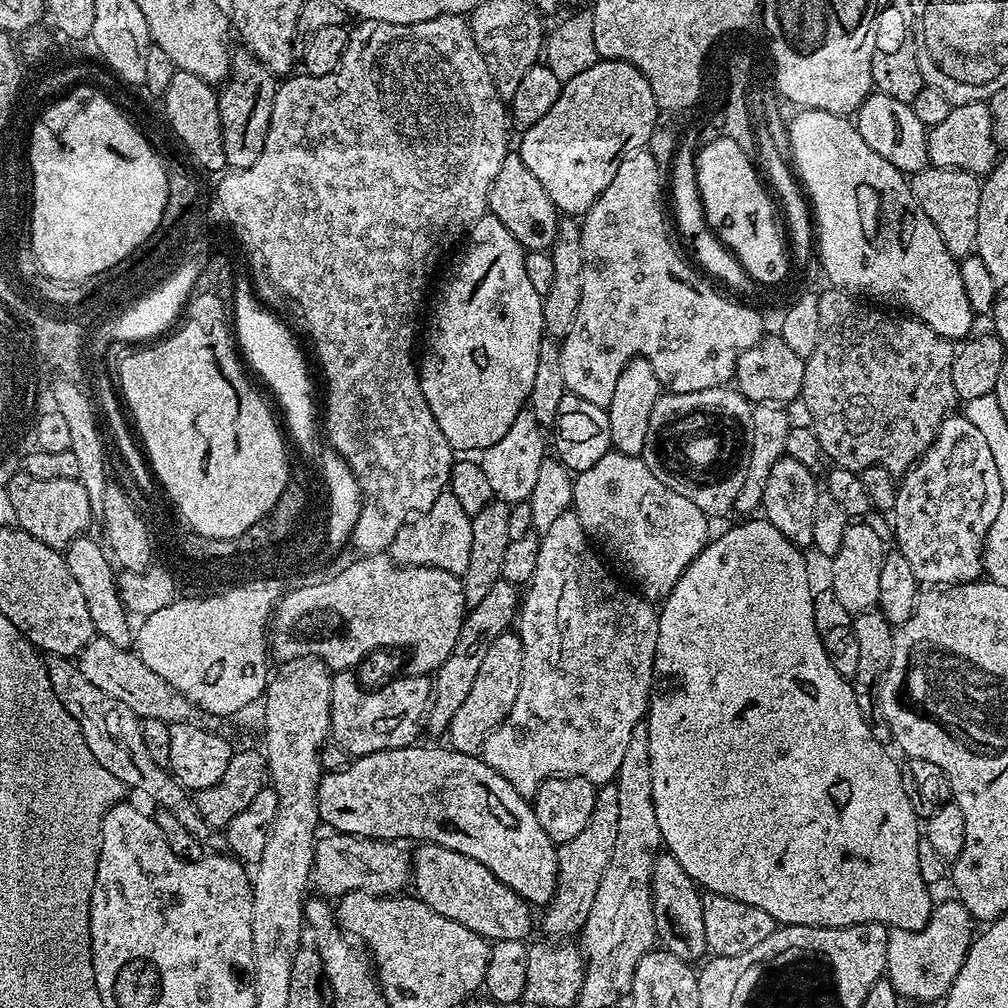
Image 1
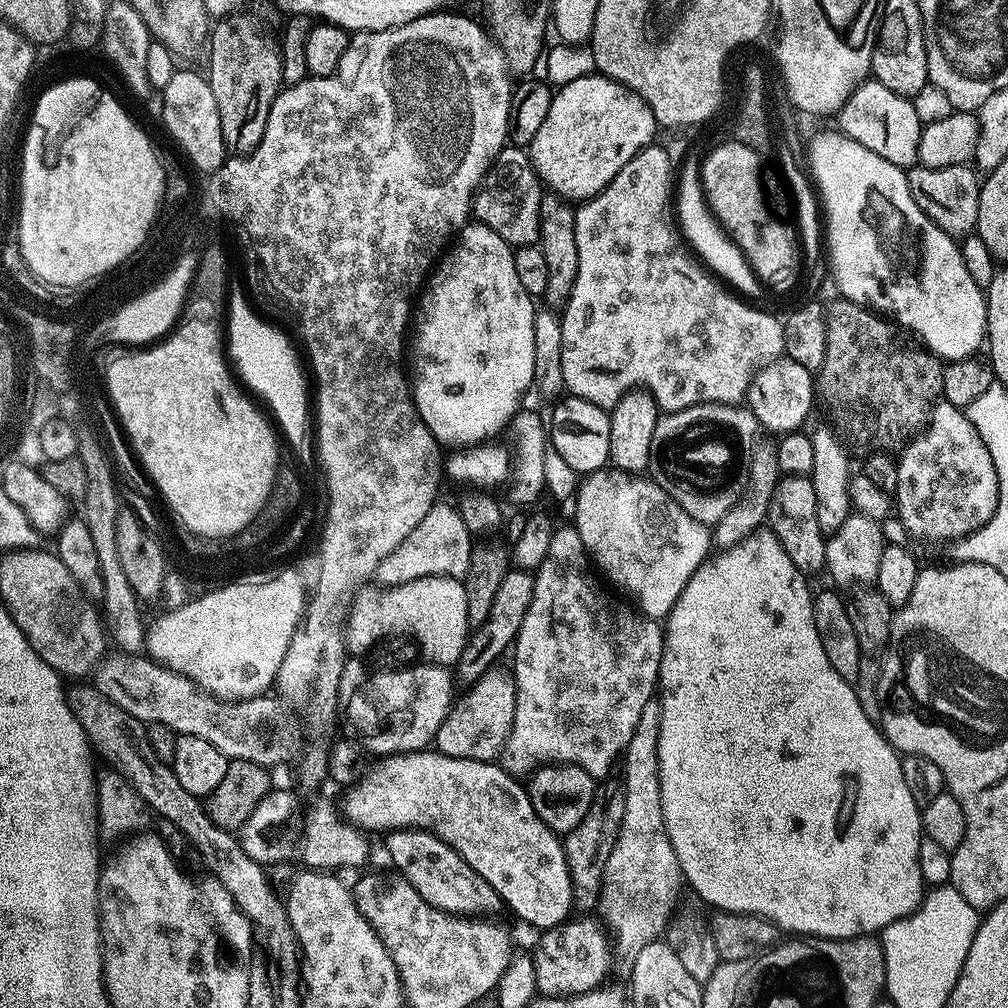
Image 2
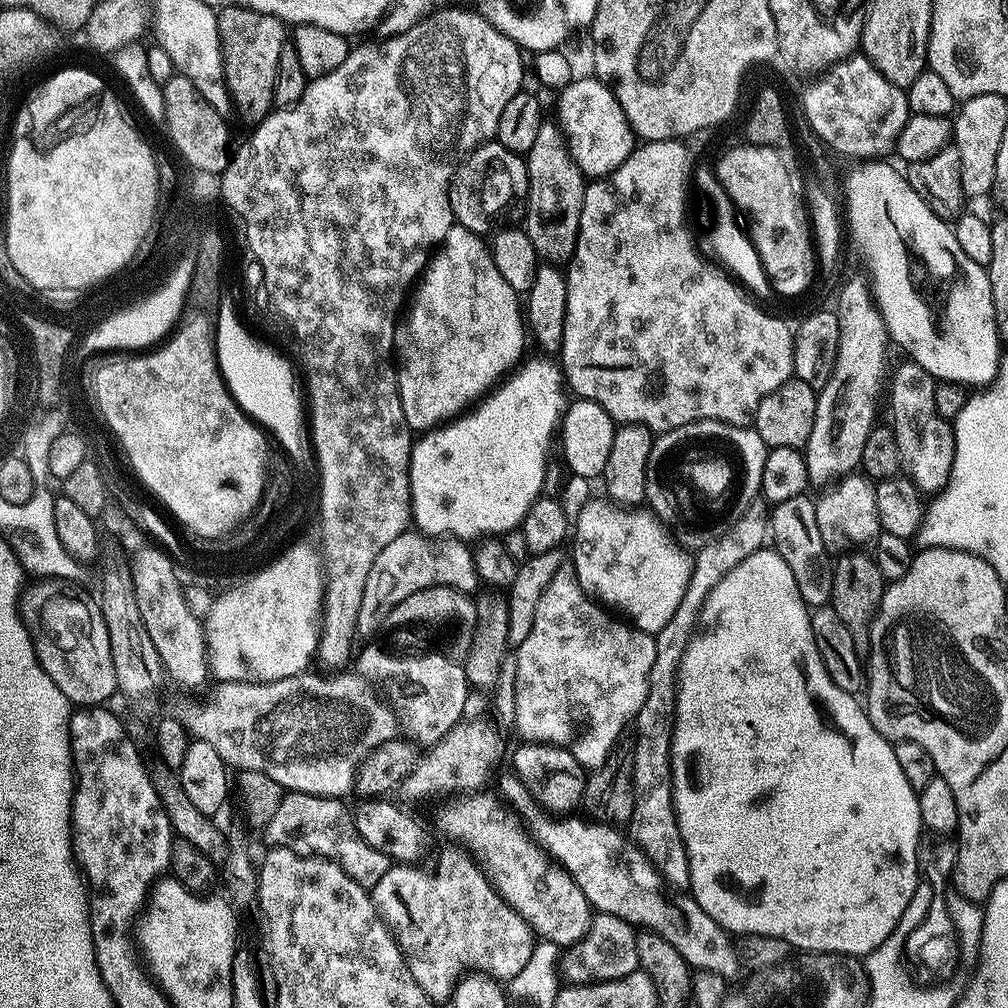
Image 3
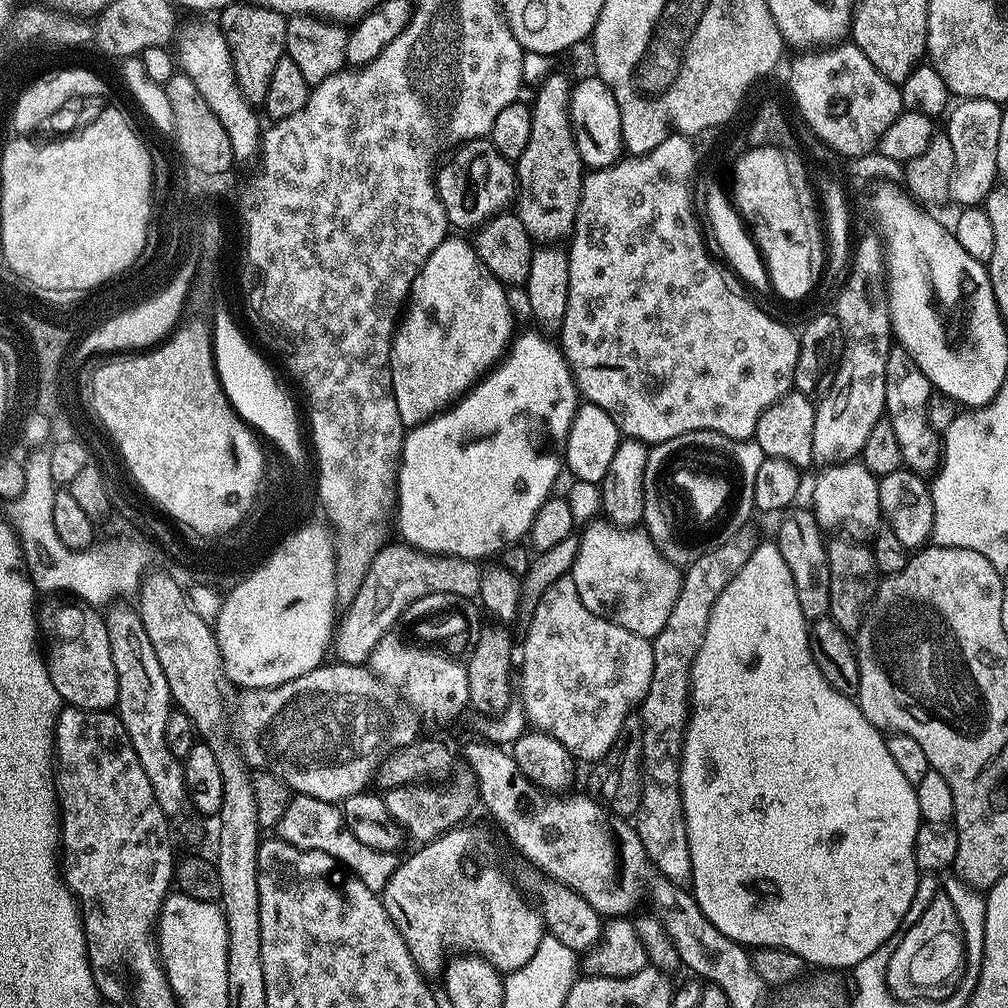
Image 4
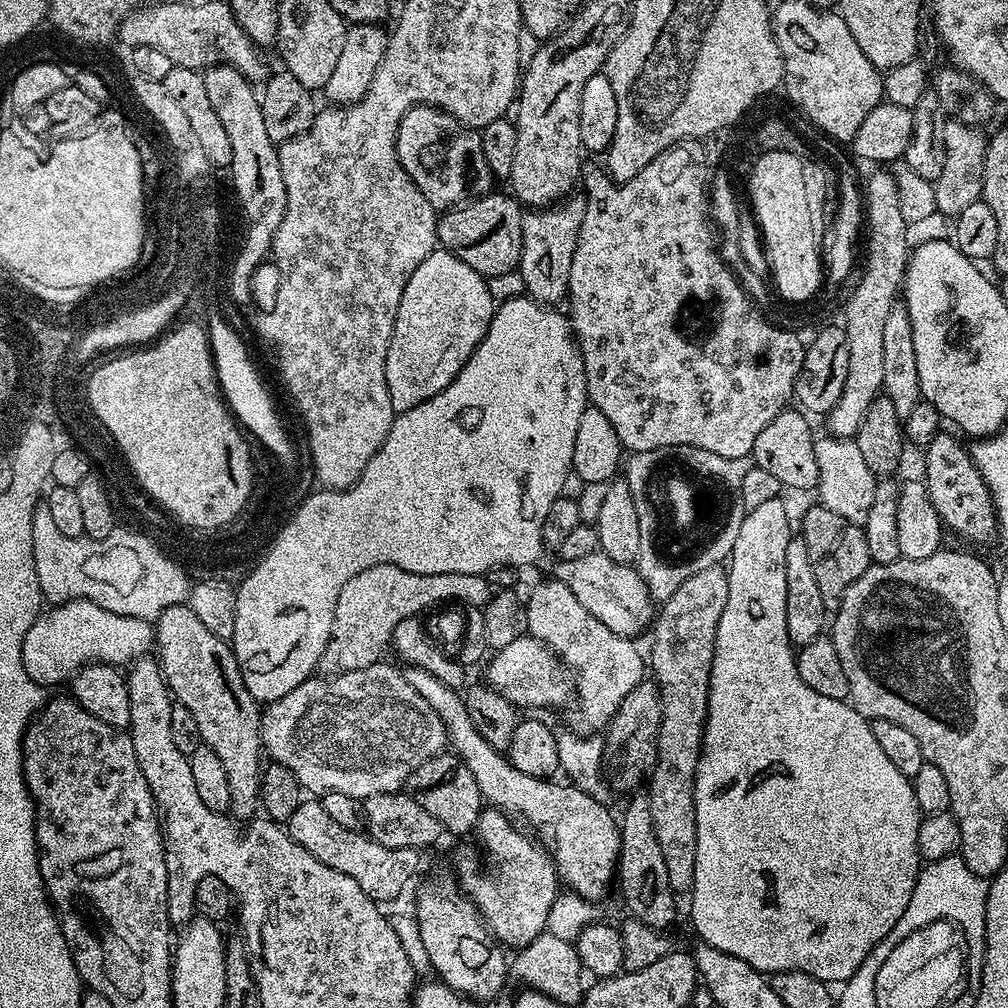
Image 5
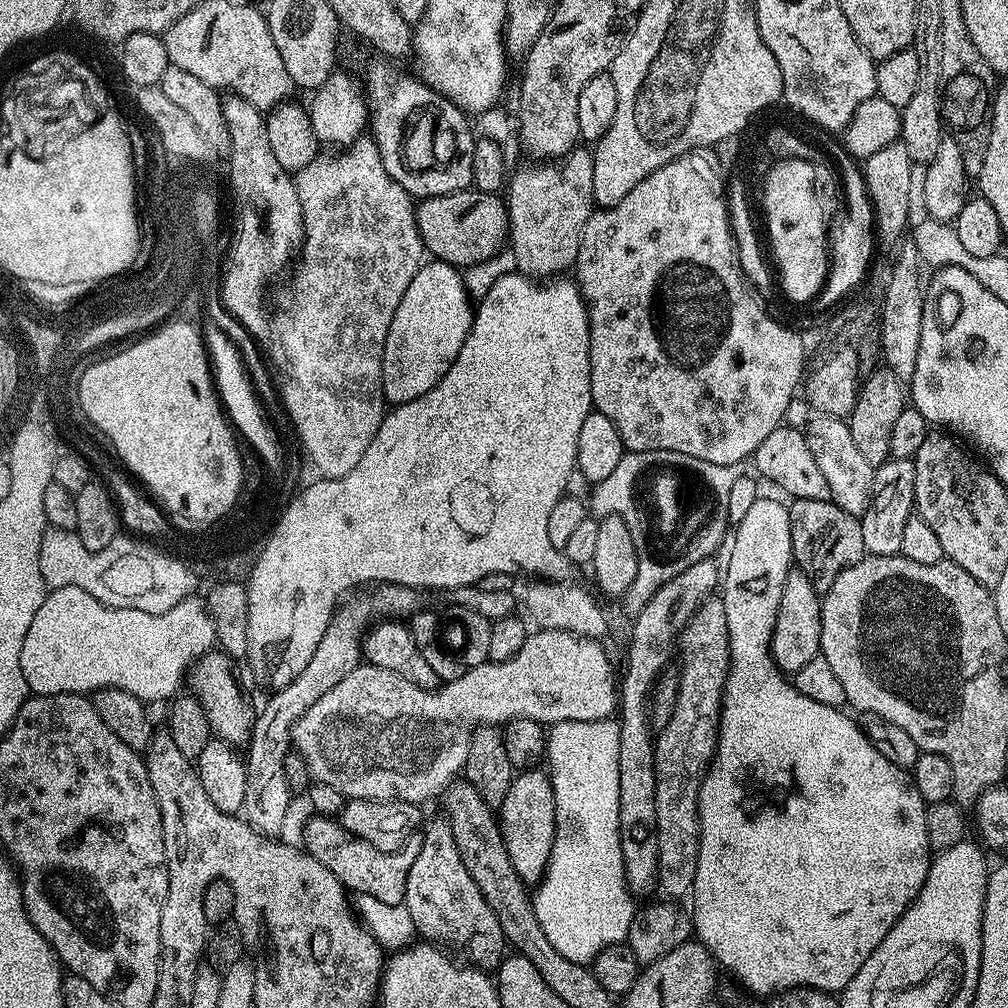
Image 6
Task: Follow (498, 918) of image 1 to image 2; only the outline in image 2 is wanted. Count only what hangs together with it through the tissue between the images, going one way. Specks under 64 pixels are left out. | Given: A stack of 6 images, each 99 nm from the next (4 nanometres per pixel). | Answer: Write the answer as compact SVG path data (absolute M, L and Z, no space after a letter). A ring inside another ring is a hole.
M397 828L389 831L383 840L384 848L388 851L389 858L392 859L391 867L399 875L408 879L410 886L414 886L414 890L418 890L418 894L422 894L422 898L431 908L468 916L501 911L501 898L490 886L490 882L486 882L486 878L482 878L482 874L475 872L449 844L442 842L433 832L426 832L423 828Z

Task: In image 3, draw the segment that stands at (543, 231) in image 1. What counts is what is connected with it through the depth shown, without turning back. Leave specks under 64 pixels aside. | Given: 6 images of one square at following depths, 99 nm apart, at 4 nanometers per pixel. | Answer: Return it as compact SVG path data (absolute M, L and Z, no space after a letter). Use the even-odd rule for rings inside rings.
M498 142L480 144L456 169L449 192L455 223L472 232L487 233L487 228L497 227L496 220L503 218L511 204L527 205L527 159L519 152L506 150Z

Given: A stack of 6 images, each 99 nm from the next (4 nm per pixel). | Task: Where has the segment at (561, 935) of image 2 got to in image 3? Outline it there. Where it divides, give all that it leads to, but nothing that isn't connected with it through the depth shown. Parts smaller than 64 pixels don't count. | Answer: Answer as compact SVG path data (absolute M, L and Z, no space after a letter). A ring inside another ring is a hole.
M596 912L592 917L592 927L589 928L588 933L581 940L577 941L576 944L567 945L566 951L559 957L558 968L562 973L563 979L569 985L595 984L601 980L624 979L625 976L629 976L630 973L640 968L638 946L636 945L637 935L637 929L633 925L627 924L622 918L618 918L614 914Z

